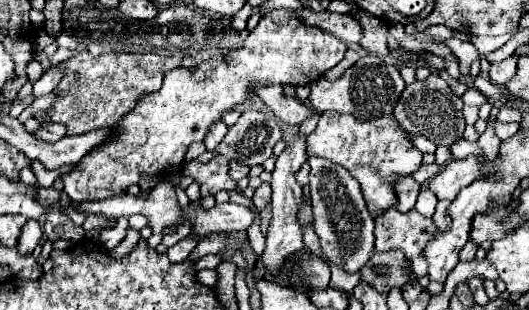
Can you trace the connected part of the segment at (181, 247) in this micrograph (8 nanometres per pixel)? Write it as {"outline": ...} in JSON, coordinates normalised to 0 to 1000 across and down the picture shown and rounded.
{"outline":[[[352,765],[352,771],[336,777],[329,797],[321,797],[321,803],[314,810],[314,823],[318,823],[321,848],[344,848],[344,842],[359,823],[359,810],[363,810],[367,797],[371,797],[371,771],[367,771],[367,765]]]}

